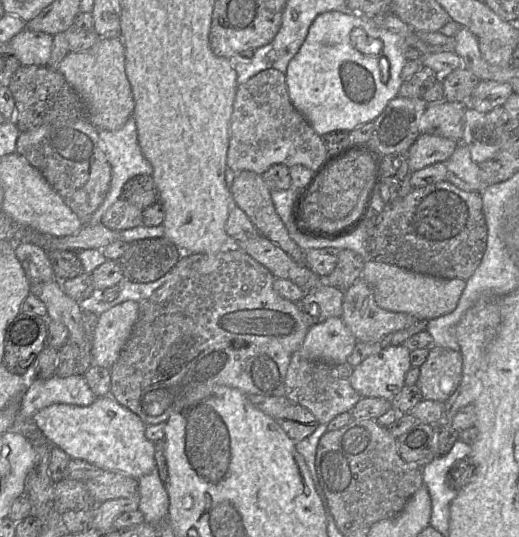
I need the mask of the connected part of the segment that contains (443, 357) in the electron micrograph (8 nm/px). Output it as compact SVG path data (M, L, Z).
M440 346L429 347L426 361L419 367L420 374L415 383L422 399L445 402L458 388L462 379L462 356L459 351Z

